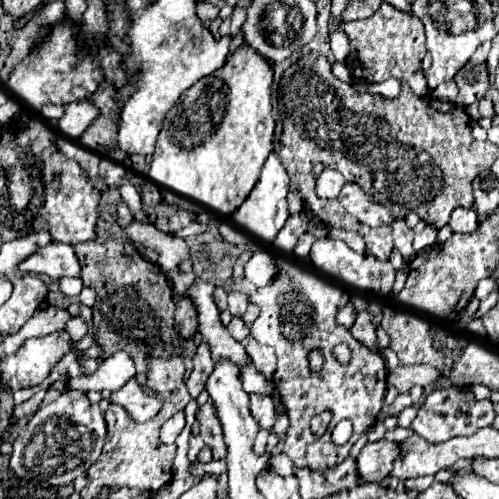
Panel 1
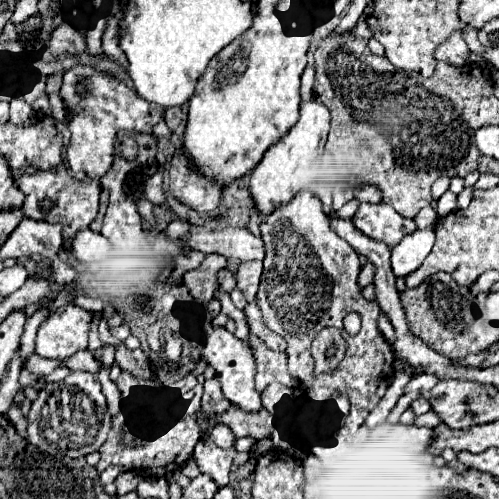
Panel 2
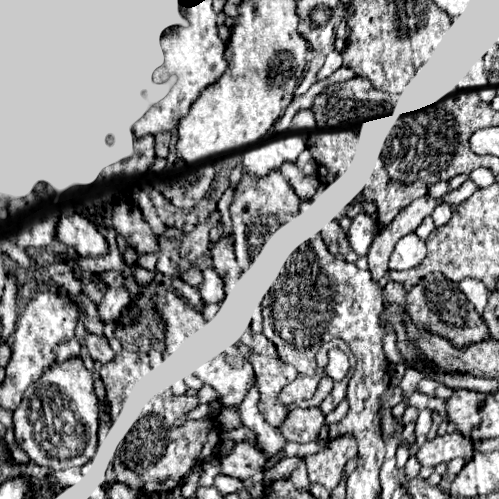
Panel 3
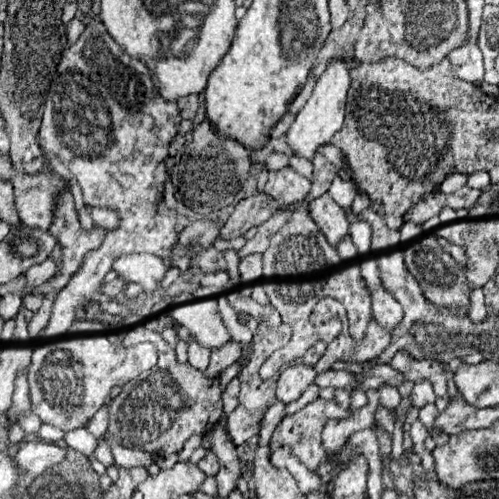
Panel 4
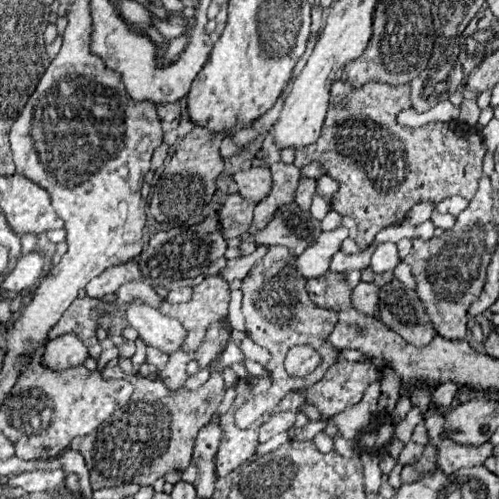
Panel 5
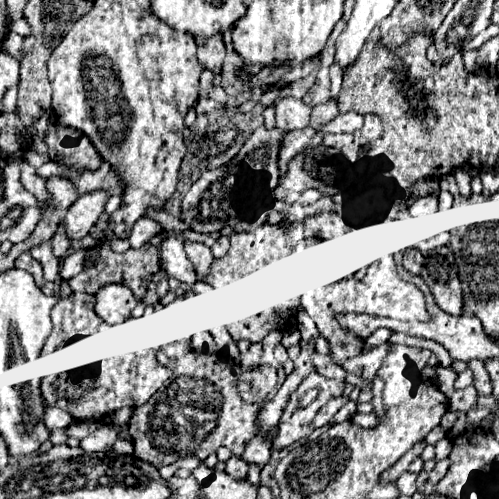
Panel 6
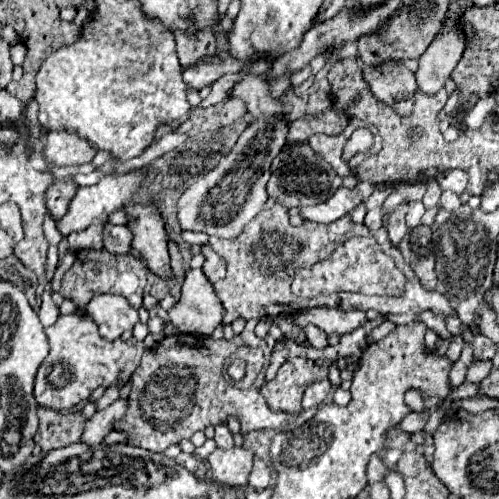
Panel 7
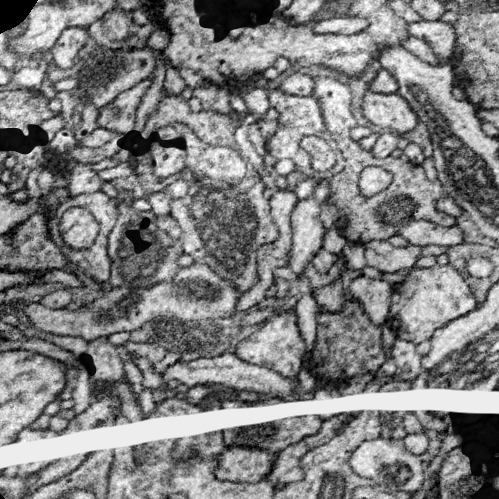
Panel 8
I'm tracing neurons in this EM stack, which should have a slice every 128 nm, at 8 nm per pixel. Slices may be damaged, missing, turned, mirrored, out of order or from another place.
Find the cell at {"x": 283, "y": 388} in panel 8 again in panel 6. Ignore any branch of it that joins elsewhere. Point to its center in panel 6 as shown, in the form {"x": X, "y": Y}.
{"x": 80, "y": 219}

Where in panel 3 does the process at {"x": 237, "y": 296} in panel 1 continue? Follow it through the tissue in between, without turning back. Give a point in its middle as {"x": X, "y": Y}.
{"x": 222, "y": 256}

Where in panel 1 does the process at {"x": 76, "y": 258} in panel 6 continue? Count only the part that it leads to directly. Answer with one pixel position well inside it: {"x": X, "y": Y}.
{"x": 65, "y": 439}

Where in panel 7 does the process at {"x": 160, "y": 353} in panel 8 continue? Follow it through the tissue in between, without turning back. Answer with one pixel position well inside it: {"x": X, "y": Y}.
{"x": 234, "y": 110}

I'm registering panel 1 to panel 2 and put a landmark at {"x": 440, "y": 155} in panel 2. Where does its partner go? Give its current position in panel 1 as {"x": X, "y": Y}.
{"x": 412, "y": 193}

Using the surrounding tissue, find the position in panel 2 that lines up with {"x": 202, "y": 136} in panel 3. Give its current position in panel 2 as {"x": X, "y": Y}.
{"x": 218, "y": 103}

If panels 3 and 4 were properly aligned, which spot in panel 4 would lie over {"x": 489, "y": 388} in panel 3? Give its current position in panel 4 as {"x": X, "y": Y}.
{"x": 483, "y": 365}

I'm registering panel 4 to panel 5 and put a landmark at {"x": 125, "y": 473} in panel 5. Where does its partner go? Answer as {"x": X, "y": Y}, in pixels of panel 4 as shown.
{"x": 153, "y": 434}

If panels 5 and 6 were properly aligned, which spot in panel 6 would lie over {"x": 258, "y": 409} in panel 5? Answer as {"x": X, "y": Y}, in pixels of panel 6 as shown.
{"x": 306, "y": 396}

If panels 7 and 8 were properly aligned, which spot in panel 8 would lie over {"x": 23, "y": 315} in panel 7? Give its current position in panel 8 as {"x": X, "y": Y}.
{"x": 427, "y": 369}

